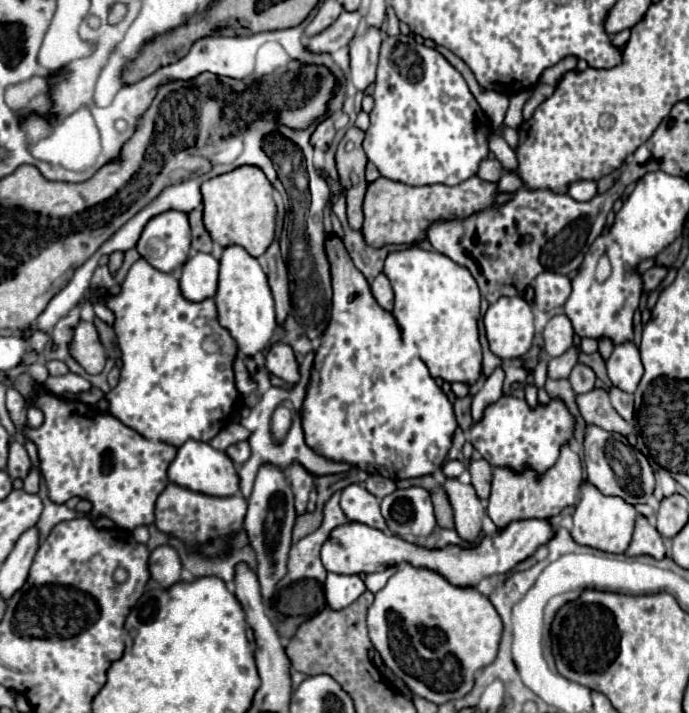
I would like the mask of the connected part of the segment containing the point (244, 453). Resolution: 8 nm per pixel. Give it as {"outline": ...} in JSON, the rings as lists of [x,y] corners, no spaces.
{"outline":[[[241,441],[241,443],[235,443],[235,445],[231,445],[227,451],[225,451],[231,459],[233,459],[233,463],[237,465],[237,467],[241,467],[247,459],[249,459],[249,453],[251,453],[251,449],[249,449],[249,443],[247,441]]]}

